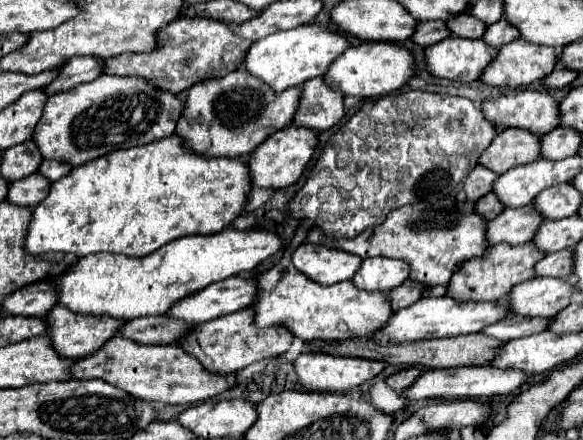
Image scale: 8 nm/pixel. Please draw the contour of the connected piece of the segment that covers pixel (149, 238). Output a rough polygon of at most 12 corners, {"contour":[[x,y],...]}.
{"contour":[[176,135],[54,181],[24,249],[144,257],[232,223],[240,159]]}

